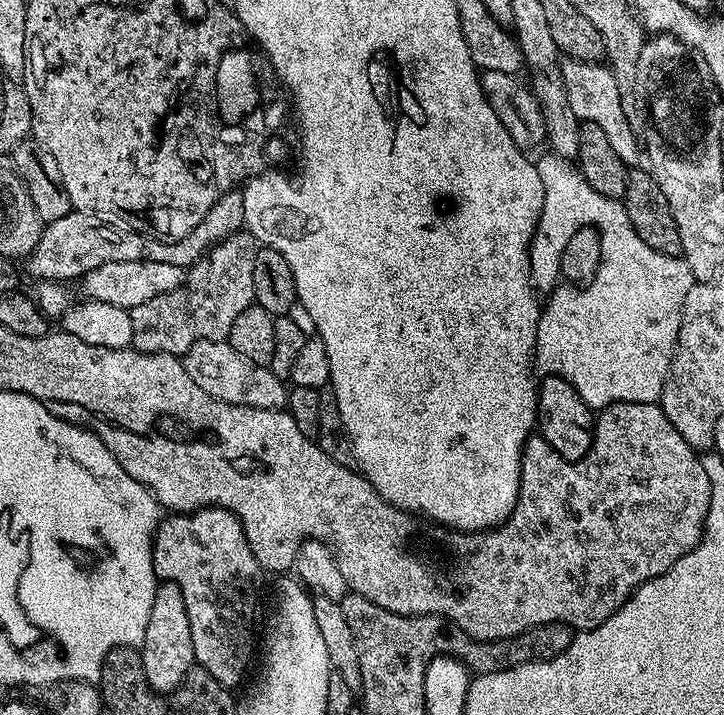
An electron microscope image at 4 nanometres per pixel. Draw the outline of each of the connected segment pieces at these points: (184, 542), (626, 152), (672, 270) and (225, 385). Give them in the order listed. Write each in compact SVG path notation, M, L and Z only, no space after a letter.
M214 507L165 515L152 538L152 566L161 581L176 584L178 590L182 590L196 664L220 684L238 683L252 660L252 623L256 620L256 595L260 592L262 569L236 515L225 508Z
M571 58L563 61L563 74L566 90L566 98L569 99L570 107L574 110L580 122L594 122L606 133L606 139L614 154L622 158L629 169L641 167L642 164L642 140L639 135L632 133L632 124L624 113L624 104L620 101L622 86L616 81L611 67L603 66L598 62L586 60L573 60Z
M555 154L547 155L542 157L541 160L537 159L535 165L538 170L538 178L542 180L542 184L548 184L548 204L552 204L552 200L556 200L556 204L560 204L560 212L572 212L572 216L576 216L576 220L600 220L600 226L596 229L596 232L600 235L600 265L596 267L596 272L592 275L592 279L583 286L573 286L571 283L564 282L555 287L552 292L547 293L538 318L536 347L534 349L535 367L539 371L541 368L541 373L566 378L566 382L570 382L570 386L574 386L574 390L578 390L582 402L586 402L588 407L593 410L603 410L618 402L657 403L672 365L672 355L676 353L676 339L680 333L686 294L690 294L694 283L692 268L680 256L667 256L658 250L650 250L650 246L646 246L646 242L642 242L642 238L638 238L638 234L634 230L634 226L630 222L630 218L626 214L621 201L611 200L602 194L598 194L598 190L594 190L584 181L584 177L581 176L579 169L573 164L571 159Z
M227 339L200 340L194 346L190 346L190 350L184 353L182 359L186 374L190 374L190 378L194 378L194 382L198 382L198 386L202 386L202 390L206 390L206 394L210 394L222 402L242 404L251 408L279 409L283 409L288 403L289 389L284 388L285 381L281 377L274 375L271 367L255 364L246 358L242 358L242 354L238 354L238 350L231 348Z

